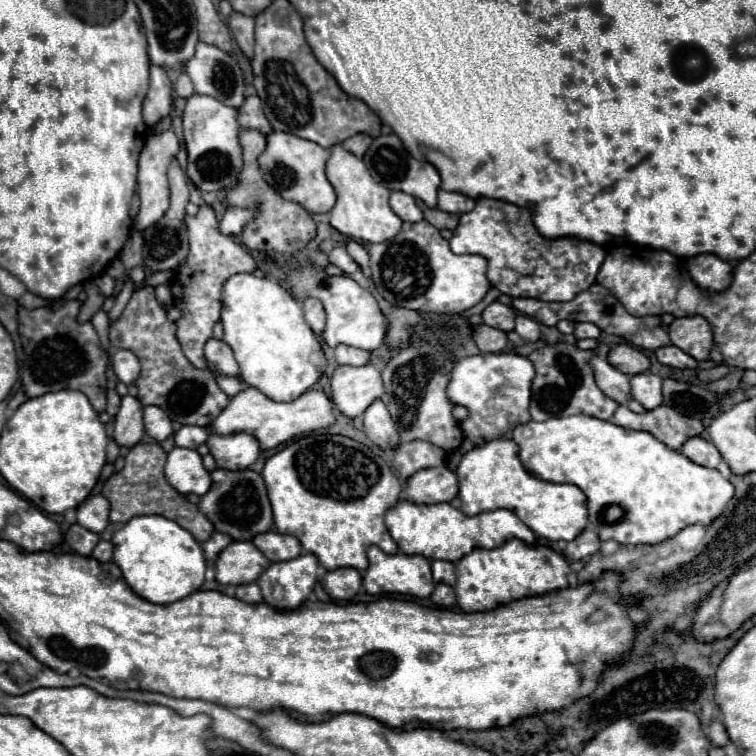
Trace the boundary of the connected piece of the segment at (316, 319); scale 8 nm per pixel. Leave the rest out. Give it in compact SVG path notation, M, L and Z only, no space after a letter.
M307 298L303 302L303 312L305 312L305 320L307 320L309 328L315 334L321 334L325 330L325 310L323 310L321 302L317 302L315 298Z

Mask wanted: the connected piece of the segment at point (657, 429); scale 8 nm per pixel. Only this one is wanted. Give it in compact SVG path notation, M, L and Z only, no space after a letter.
M619 406L611 422L629 430L649 432L673 450L679 450L687 438L703 432L703 424L697 418L689 418L669 406L659 406L647 414L635 414L627 406Z

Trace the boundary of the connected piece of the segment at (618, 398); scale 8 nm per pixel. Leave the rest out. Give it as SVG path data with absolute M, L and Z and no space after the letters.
M593 358L593 372L597 386L605 396L615 400L617 404L627 404L631 400L631 388L629 388L629 376L621 374L617 368L609 366L607 360Z

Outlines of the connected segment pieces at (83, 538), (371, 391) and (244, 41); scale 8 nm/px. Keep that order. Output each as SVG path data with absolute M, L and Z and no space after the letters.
M71 524L71 528L69 528L67 534L65 534L65 542L67 542L77 554L81 554L81 556L91 556L95 544L99 542L99 536L93 534L93 532L89 532L89 530L85 530L85 528L79 526L79 524Z
M337 366L331 376L331 400L347 418L361 416L381 394L381 370L375 366Z
M231 12L229 16L229 28L239 44L239 48L245 52L247 58L253 58L253 46L255 46L255 20L251 16L245 16L241 12Z

